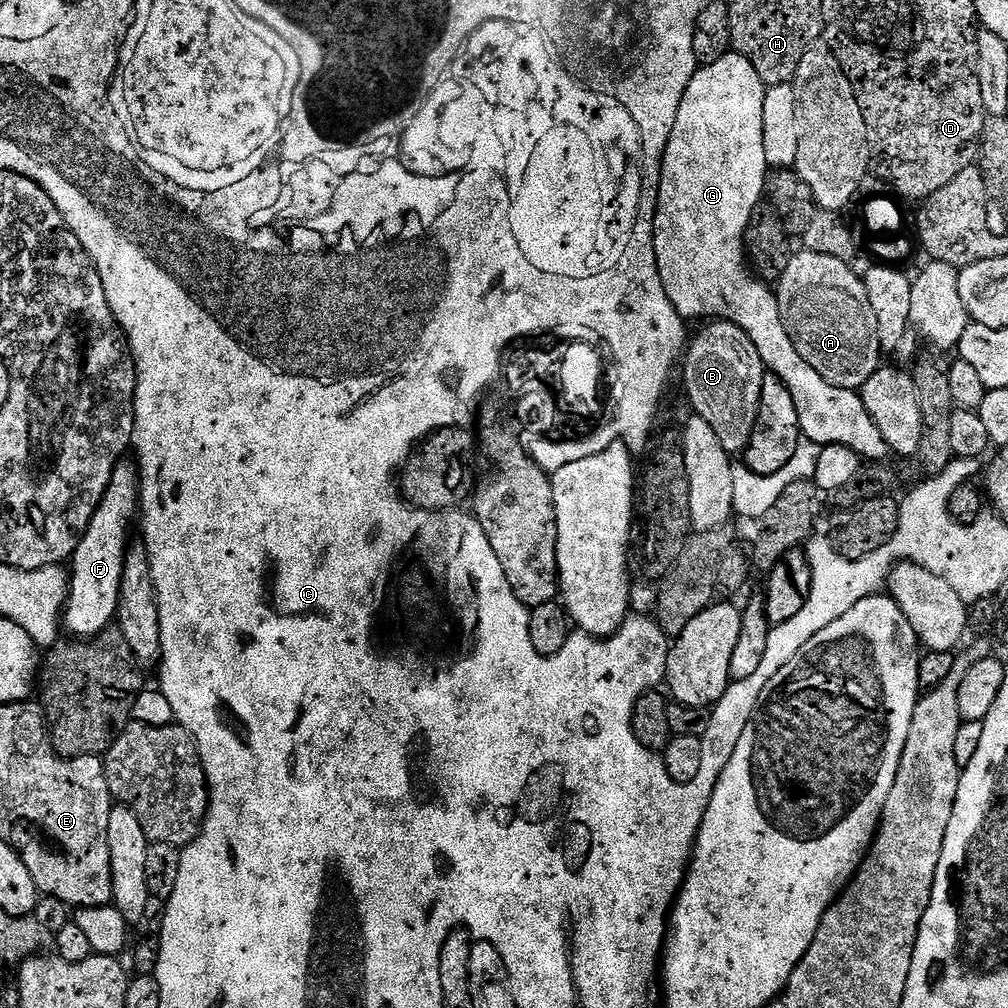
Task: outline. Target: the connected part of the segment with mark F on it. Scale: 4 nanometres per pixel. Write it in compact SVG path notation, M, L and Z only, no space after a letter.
M121 462L117 464L110 478L110 486L94 514L90 518L90 526L84 531L84 537L76 553L70 561L70 583L68 585L68 602L62 613L62 624L76 638L91 638L104 631L115 621L116 612L120 609L120 587L122 586L122 566L124 554L128 551L130 537L128 531L132 528L132 519L137 519L140 502L140 486L138 483L138 468L135 463Z

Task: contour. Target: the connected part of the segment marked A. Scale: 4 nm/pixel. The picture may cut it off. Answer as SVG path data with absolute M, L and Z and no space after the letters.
M800 250L800 253L793 255L788 261L786 270L780 275L778 283L775 285L774 291L776 301L778 302L778 314L782 318L782 326L786 326L786 334L790 338L790 342L794 346L794 350L798 350L798 354L802 354L802 359L810 362L810 366L814 366L814 370L818 370L818 374L822 374L822 378L826 382L830 382L830 386L838 386L839 388L850 388L859 390L871 378L878 369L882 367L882 349L880 347L880 339L878 338L878 326L874 318L874 310L870 310L870 302L868 296L864 292L864 281L857 275L853 269L846 266L846 262L838 262L838 258L830 258L826 254L818 254L807 250Z

